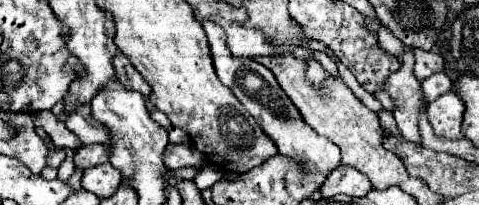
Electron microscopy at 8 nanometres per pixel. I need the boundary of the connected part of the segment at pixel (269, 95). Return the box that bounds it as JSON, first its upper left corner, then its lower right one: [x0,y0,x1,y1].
[201,21,341,177]

